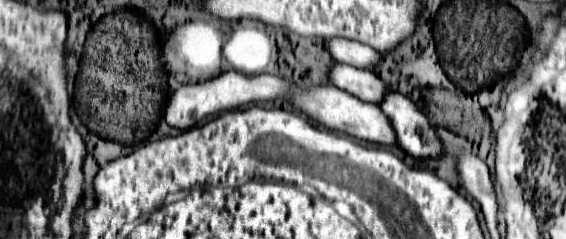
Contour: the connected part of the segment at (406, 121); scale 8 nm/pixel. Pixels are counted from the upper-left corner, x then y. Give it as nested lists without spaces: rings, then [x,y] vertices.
[[[386,91],[378,103],[382,113],[390,119],[396,133],[396,143],[412,157],[438,157],[442,145],[430,127],[426,115],[404,95]]]

